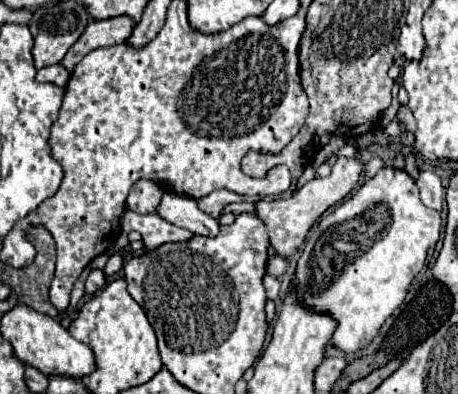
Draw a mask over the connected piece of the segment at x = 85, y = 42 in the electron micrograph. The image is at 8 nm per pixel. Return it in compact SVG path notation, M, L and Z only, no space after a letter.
M116 16L108 20L92 20L82 36L72 44L72 48L66 52L62 66L72 72L74 66L94 48L104 48L112 44L124 44L124 40L132 34L134 22L128 16Z

